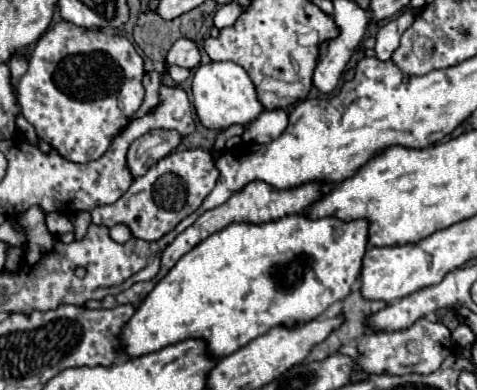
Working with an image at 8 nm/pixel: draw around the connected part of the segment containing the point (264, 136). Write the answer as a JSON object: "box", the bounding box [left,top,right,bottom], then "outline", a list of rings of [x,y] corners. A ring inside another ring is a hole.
{"box":[242,109,288,143],"outline":[[[274,109],[274,111],[262,111],[254,123],[250,123],[250,129],[242,135],[244,141],[254,143],[266,143],[274,141],[288,125],[288,111],[286,109]]]}

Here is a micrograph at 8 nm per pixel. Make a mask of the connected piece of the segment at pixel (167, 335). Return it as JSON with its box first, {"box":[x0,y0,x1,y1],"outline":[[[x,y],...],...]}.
{"box":[122,215,368,357],"outline":[[[286,215],[262,225],[230,223],[186,253],[170,273],[148,293],[134,317],[122,329],[124,353],[140,357],[178,341],[198,337],[208,341],[212,357],[226,357],[246,347],[268,329],[284,323],[296,325],[322,315],[330,305],[342,301],[362,273],[362,259],[368,247],[368,219],[342,221],[336,217],[310,219],[308,215]]]}

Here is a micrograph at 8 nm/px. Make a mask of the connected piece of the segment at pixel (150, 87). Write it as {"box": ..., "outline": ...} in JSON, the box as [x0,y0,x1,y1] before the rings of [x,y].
{"box":[134,73,162,117],"outline":[[[146,73],[144,77],[144,87],[146,87],[146,99],[142,103],[142,109],[138,109],[138,113],[134,117],[142,117],[142,113],[146,113],[146,109],[152,109],[154,105],[158,105],[158,85],[162,83],[158,73]]]}

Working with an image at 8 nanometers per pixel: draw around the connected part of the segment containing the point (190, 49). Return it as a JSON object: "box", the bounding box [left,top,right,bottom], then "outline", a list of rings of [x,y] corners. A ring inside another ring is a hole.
{"box":[166,39,200,69],"outline":[[[178,39],[172,49],[166,55],[166,61],[170,65],[180,65],[186,69],[194,69],[200,65],[200,51],[198,45],[190,39]]]}

